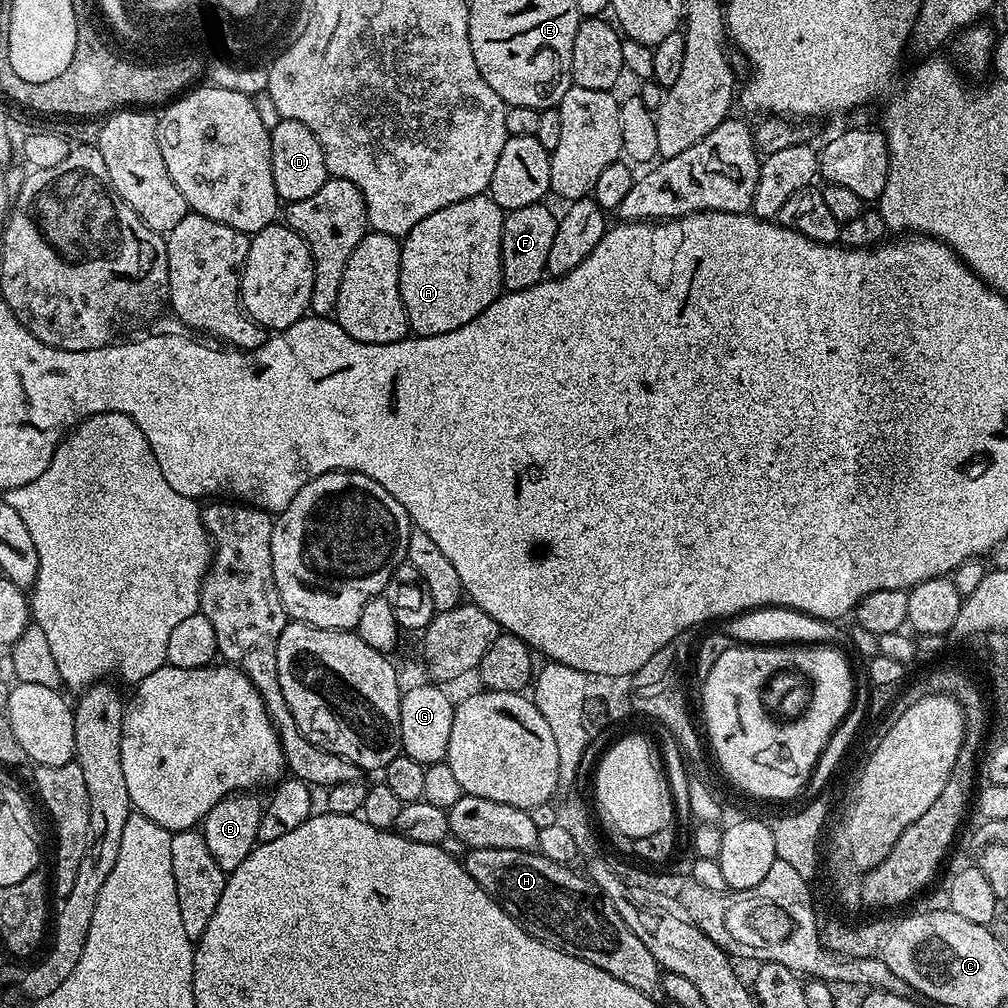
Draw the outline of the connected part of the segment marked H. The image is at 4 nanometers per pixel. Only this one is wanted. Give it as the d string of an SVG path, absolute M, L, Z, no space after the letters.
M470 848L463 854L462 863L470 878L474 878L474 882L478 882L478 886L482 886L482 890L486 890L486 894L490 894L490 898L494 898L494 902L498 902L498 906L502 906L502 910L506 910L506 914L510 914L510 918L514 918L514 922L518 922L534 938L553 944L566 954L582 958L606 970L606 974L614 974L618 982L628 980L628 964L632 964L632 960L655 960L654 954L642 946L638 934L622 922L612 903L594 887L587 875L580 873L579 876L575 867L550 862L550 858L537 851Z

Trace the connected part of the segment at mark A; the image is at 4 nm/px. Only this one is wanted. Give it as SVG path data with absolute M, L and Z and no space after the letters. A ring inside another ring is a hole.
M487 194L471 196L462 202L442 206L442 210L434 210L434 214L430 214L430 218L422 218L422 222L418 222L418 226L414 226L414 230L410 230L407 236L403 237L400 245L400 293L406 310L408 327L415 335L433 336L434 334L446 334L450 330L458 330L458 326L466 326L466 322L478 318L478 314L482 314L482 310L486 310L486 306L490 306L502 295L502 289L504 288L504 279L502 278L502 226L504 225L505 215L504 209L499 208L493 202L491 196Z

